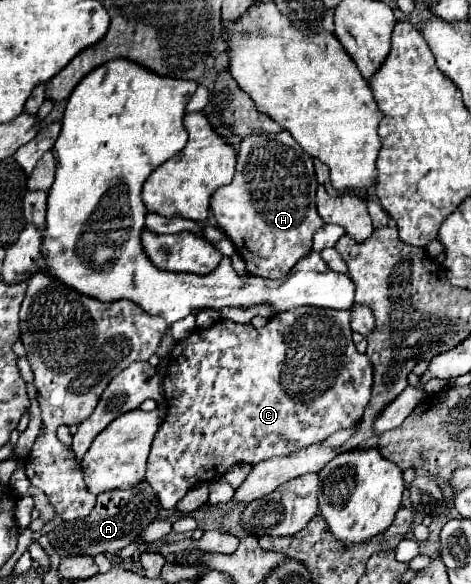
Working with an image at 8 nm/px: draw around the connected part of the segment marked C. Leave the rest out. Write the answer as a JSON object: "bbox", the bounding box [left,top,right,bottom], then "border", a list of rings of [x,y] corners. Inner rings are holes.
{"bbox":[146,307,374,509],"border":[[[302,307],[302,309],[290,309],[286,313],[274,315],[264,327],[256,329],[250,323],[234,323],[228,319],[216,321],[212,327],[198,329],[186,339],[178,341],[170,353],[170,363],[168,363],[168,373],[164,377],[164,395],[166,395],[166,407],[168,407],[168,417],[160,425],[152,451],[148,457],[148,467],[146,467],[146,479],[152,485],[154,493],[158,499],[162,499],[164,509],[174,509],[176,503],[198,483],[208,483],[218,477],[222,477],[228,467],[236,463],[250,463],[256,465],[264,459],[278,457],[278,455],[290,455],[294,451],[300,451],[304,447],[310,447],[314,443],[324,441],[328,435],[332,435],[338,429],[352,427],[360,421],[368,401],[370,401],[370,391],[372,391],[372,373],[374,367],[370,365],[370,359],[362,353],[356,351],[356,345],[352,343],[352,329],[350,329],[350,309],[348,311],[336,311],[336,309],[314,309],[314,307]]]}

